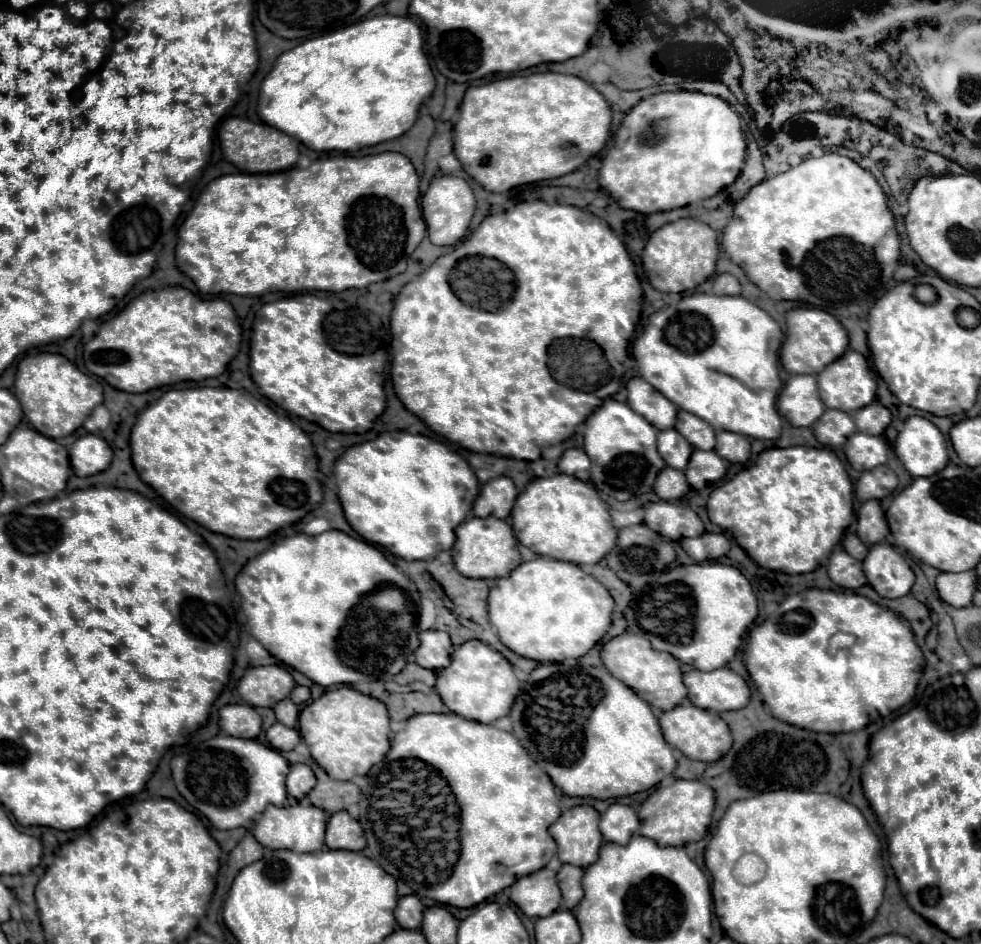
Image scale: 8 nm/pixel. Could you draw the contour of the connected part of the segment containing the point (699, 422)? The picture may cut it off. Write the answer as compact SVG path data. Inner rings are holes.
M679 411L677 415L677 423L675 429L695 447L695 449L713 449L715 447L715 431L709 423L705 423L703 419L699 419L693 413L687 411Z

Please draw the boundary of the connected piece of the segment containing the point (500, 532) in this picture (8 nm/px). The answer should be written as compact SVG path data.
M471 517L455 529L455 535L457 539L451 549L451 555L457 571L463 577L473 577L473 579L503 577L509 575L521 563L521 553L517 551L517 539L507 521L495 517L487 517L487 519Z

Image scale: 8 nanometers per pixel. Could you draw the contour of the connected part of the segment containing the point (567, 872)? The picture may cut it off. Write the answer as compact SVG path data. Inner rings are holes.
M561 865L561 869L557 871L557 883L563 895L565 909L573 909L579 903L579 899L583 897L581 877L583 877L583 869L575 865Z

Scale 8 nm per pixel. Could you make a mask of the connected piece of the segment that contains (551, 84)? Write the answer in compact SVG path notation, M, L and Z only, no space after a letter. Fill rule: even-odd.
M551 71L513 75L487 85L469 87L459 111L461 115L453 129L453 151L457 139L455 157L461 161L463 169L481 183L481 187L493 193L505 193L521 185L555 179L579 169L589 157L603 149L611 129L611 107L597 89L575 75Z

